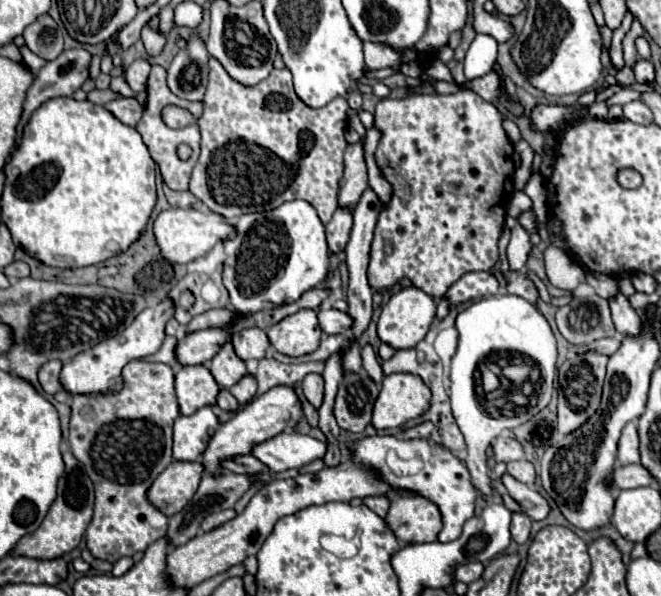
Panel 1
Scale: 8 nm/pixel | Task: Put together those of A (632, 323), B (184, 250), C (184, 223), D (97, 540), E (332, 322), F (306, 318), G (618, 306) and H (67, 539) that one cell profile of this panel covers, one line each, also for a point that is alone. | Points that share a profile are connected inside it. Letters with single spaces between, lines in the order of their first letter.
A G
B C
D
E
F
H

